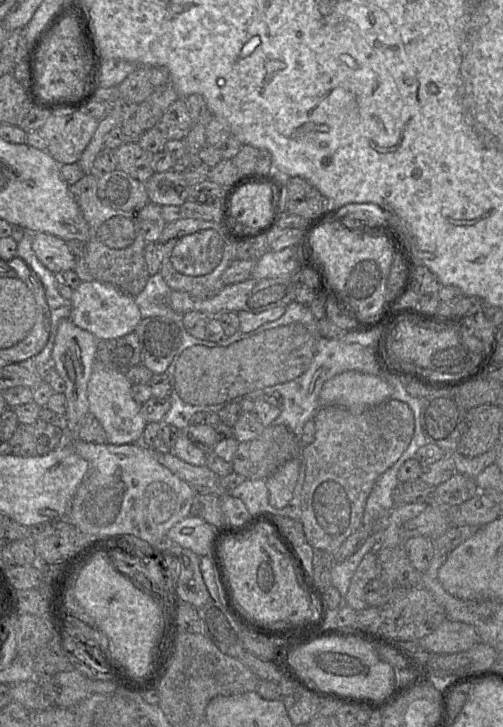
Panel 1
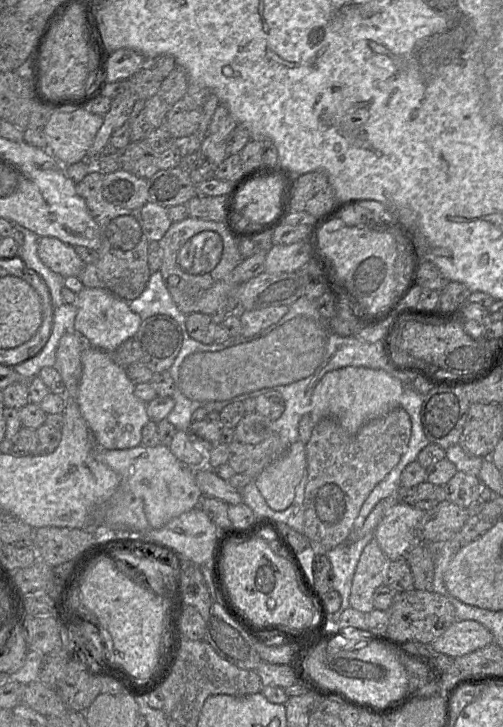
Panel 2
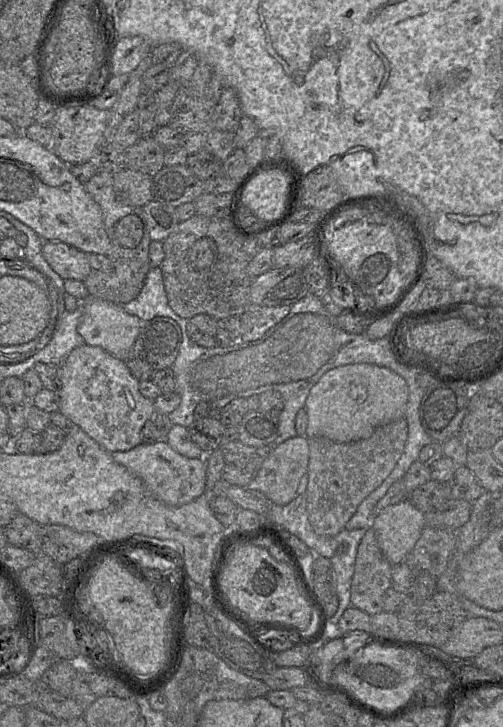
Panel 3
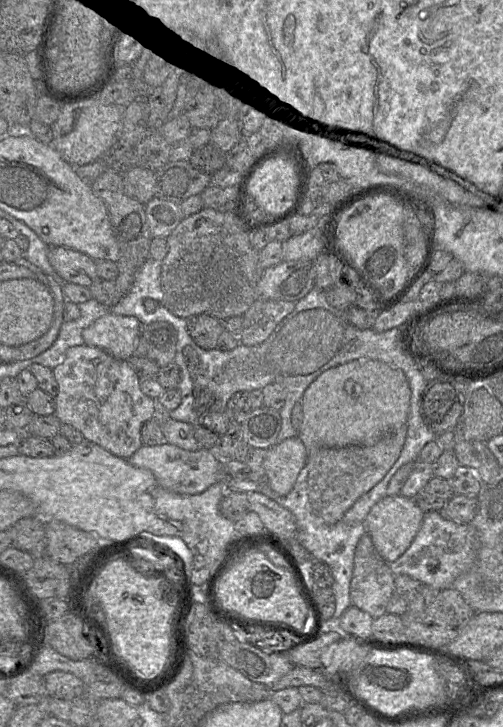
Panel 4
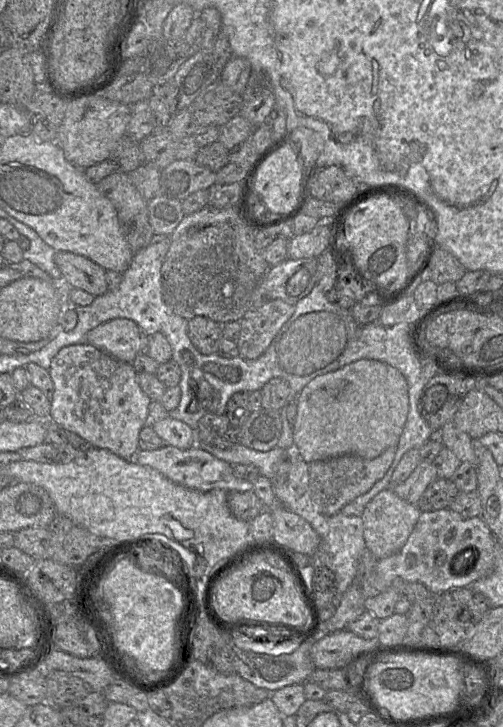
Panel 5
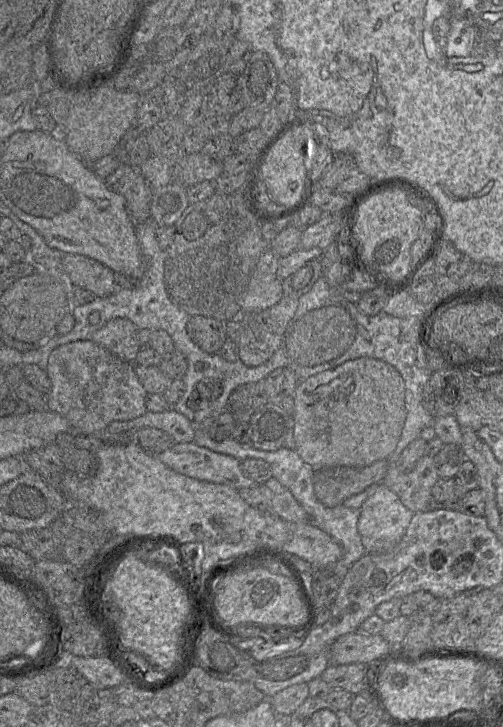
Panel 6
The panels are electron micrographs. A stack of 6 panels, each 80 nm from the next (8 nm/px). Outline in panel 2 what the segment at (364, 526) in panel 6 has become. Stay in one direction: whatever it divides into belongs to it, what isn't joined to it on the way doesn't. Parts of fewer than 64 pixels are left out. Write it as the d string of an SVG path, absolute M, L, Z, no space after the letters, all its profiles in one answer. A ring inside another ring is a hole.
M398 503L377 525L374 538L390 561L406 558L417 543L416 529L424 513L405 503Z

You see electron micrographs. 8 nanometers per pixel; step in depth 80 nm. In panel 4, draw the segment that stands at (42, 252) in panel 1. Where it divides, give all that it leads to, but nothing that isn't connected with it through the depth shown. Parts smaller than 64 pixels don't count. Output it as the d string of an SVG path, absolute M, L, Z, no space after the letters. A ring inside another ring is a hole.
M49 246L48 259L60 276L60 282L90 287L100 278L94 260L88 255L64 246Z

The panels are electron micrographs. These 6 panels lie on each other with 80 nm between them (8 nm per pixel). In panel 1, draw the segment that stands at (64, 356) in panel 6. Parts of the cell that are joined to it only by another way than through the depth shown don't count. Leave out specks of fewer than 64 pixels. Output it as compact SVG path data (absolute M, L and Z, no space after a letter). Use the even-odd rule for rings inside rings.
M97 351L96 360L93 365L93 370L91 372L88 385L87 385L87 399L89 403L89 413L93 415L103 427L106 437L107 444L113 445L126 445L133 443L140 443L143 430L148 423L144 417L141 415L141 406L139 405L131 393L132 384L128 380L125 374L112 371L104 365L97 363Z

